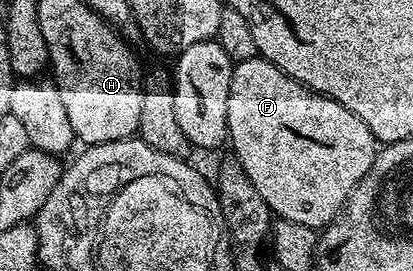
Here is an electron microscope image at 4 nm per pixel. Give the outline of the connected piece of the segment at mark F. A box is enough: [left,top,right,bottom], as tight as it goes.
[227,55,377,231]

